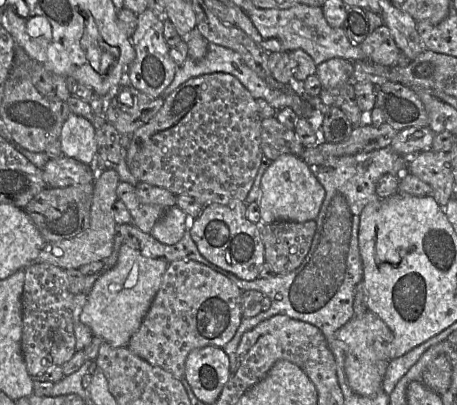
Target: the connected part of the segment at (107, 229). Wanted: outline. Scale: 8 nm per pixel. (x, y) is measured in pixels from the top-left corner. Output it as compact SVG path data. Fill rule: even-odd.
M108 167L104 169L94 182L89 227L71 239L46 242L35 263L49 263L68 270L79 269L83 265L108 258L113 251L116 228L113 206L118 200L116 189L119 182L120 178L115 168Z

